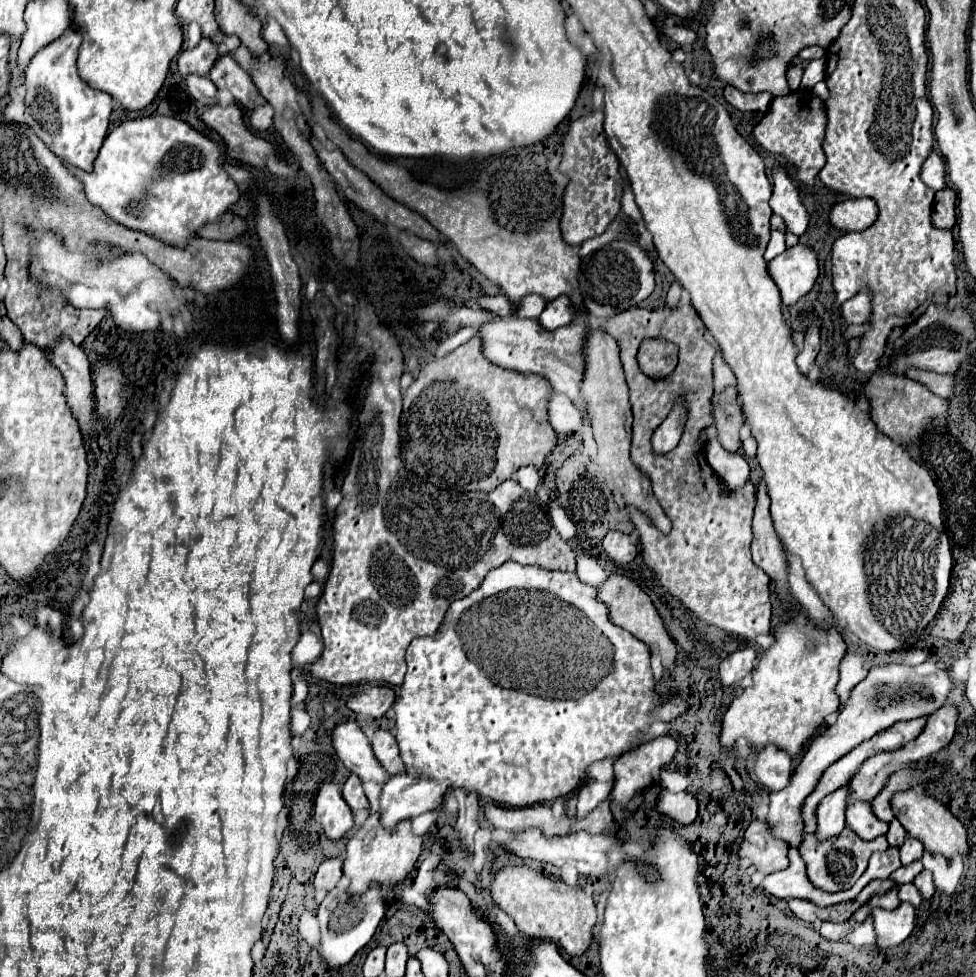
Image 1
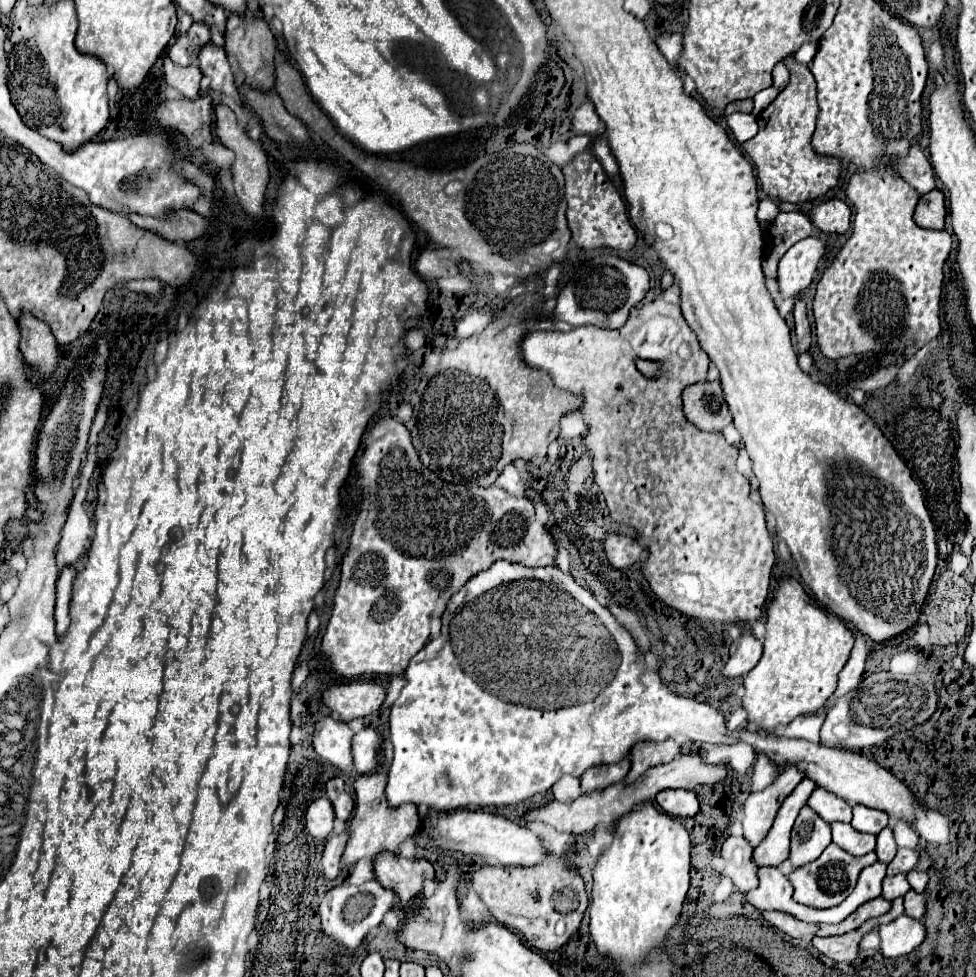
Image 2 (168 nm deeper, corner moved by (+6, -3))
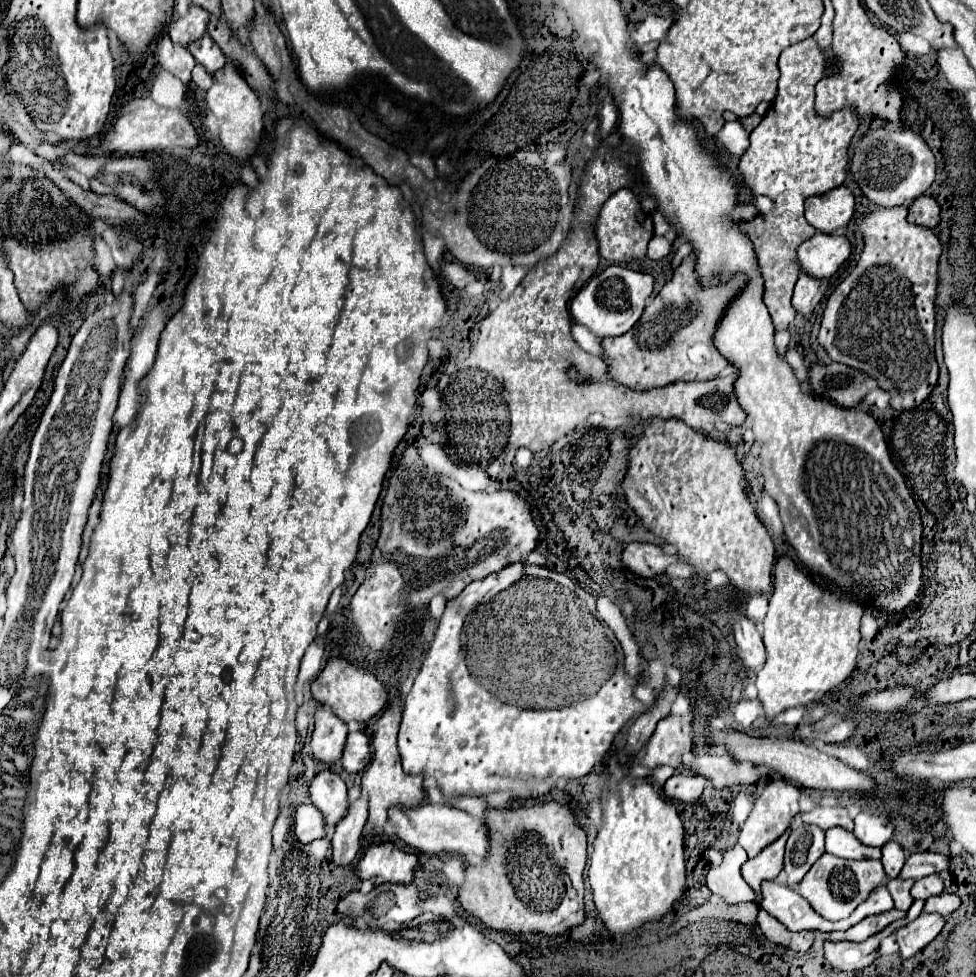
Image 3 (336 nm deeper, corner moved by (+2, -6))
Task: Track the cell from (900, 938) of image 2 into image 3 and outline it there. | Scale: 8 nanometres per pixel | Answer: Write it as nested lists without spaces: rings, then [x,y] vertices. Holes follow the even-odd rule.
[[[922,913],[918,919],[908,923],[906,927],[900,927],[896,935],[896,943],[900,947],[900,955],[904,959],[914,957],[918,951],[922,951],[944,927],[944,917]]]

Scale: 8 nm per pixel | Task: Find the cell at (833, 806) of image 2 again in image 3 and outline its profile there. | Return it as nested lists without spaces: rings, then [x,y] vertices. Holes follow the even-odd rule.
[[[816,805],[812,811],[802,813],[804,823],[814,823],[822,827],[824,831],[830,827],[844,827],[844,829],[854,829],[854,821],[850,819],[846,807],[842,805]]]

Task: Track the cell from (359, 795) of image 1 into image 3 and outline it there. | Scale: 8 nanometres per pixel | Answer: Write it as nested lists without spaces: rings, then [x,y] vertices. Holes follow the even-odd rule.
[[[320,771],[310,785],[312,803],[324,813],[328,827],[336,827],[338,819],[346,815],[348,807],[348,789],[340,775],[332,771]]]

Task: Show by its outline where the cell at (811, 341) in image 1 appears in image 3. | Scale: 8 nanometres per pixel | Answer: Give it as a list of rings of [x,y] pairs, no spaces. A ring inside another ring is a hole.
[[[800,273],[796,287],[794,287],[794,295],[792,295],[792,307],[804,317],[810,319],[814,307],[820,303],[820,299],[824,297],[824,291],[820,289],[822,281],[808,277],[806,273]]]

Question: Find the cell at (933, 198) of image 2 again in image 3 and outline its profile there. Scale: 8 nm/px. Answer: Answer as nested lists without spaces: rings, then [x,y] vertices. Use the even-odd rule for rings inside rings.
[[[920,195],[910,205],[908,221],[934,229],[934,227],[940,225],[940,215],[942,215],[942,207],[938,205],[938,201],[934,197],[930,197],[930,195]]]

